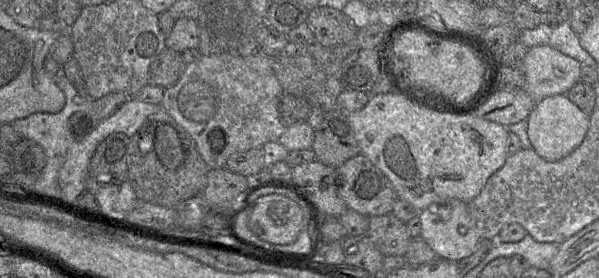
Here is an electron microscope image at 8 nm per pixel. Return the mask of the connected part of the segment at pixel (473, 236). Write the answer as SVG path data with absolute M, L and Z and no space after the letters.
M452 200L445 204L431 205L418 214L421 222L421 237L435 251L439 258L458 262L469 257L482 240L472 219L468 203L462 200Z

